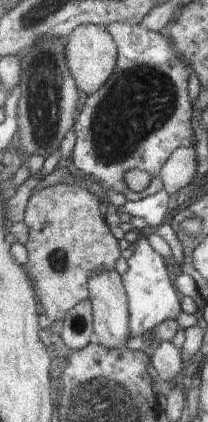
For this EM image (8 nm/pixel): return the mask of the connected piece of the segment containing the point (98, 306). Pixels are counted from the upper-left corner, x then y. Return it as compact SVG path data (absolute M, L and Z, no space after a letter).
M99 269L88 278L88 299L92 304L92 325L94 341L104 347L125 347L128 341L128 295L123 279L115 269Z

